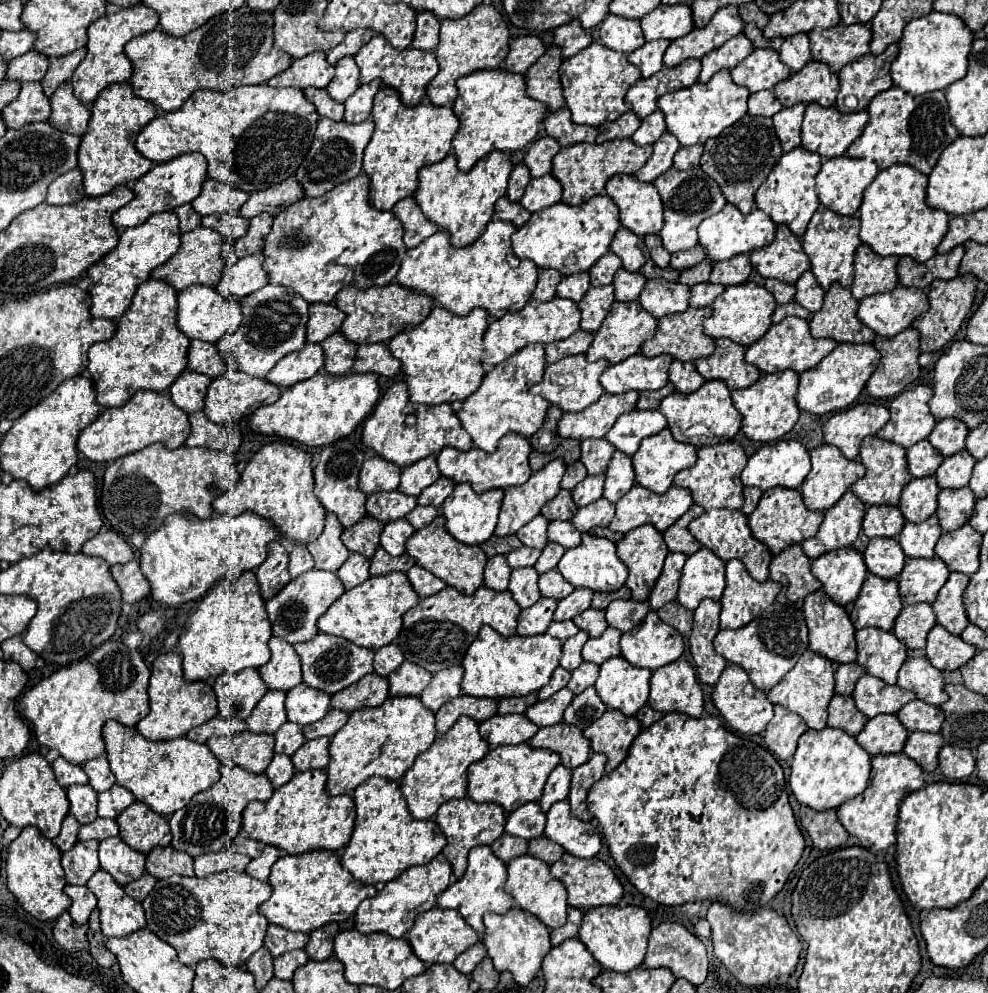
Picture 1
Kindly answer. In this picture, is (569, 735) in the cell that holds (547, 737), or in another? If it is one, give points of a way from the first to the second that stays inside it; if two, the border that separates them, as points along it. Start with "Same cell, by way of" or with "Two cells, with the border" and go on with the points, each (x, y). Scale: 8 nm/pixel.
Same cell, by way of (559, 741)

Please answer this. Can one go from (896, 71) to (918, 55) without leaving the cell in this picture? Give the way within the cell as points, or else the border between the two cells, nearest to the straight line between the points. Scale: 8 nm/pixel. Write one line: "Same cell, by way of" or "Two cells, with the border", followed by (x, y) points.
Same cell, by way of (902, 60)

